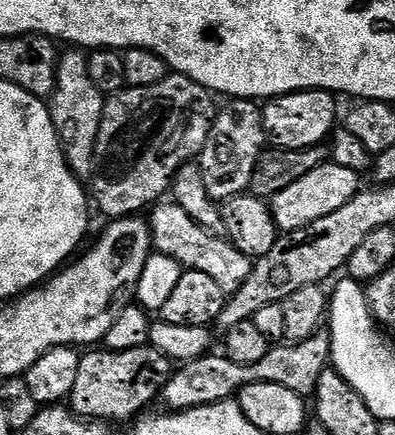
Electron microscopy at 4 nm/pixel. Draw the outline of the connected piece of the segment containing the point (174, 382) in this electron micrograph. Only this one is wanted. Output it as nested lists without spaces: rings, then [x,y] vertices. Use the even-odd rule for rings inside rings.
[[[320,331],[312,335],[312,339],[275,344],[268,351],[268,355],[260,359],[260,363],[251,365],[232,363],[232,359],[224,355],[214,356],[207,355],[195,361],[187,361],[171,372],[170,382],[160,394],[160,401],[166,404],[167,410],[195,409],[228,401],[237,398],[238,392],[248,383],[280,383],[280,387],[296,391],[303,399],[309,398],[315,392],[321,373],[331,364],[330,335],[329,332]]]

